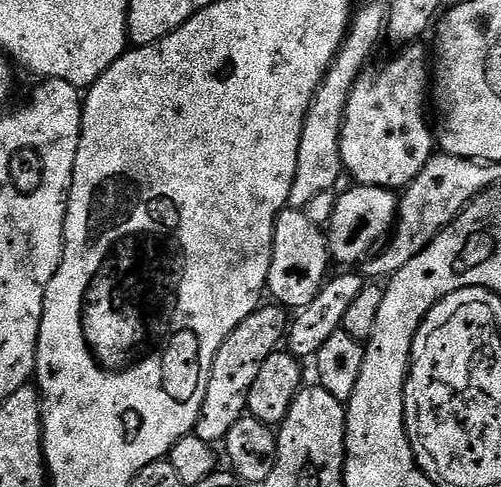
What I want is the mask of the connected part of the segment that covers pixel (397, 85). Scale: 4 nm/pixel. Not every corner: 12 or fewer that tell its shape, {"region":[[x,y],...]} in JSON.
{"region":[[430,52],[356,79],[340,154],[356,184],[403,190],[434,154]]}

